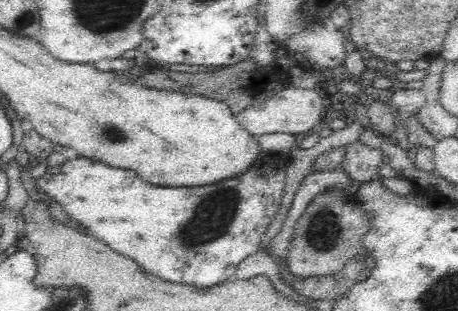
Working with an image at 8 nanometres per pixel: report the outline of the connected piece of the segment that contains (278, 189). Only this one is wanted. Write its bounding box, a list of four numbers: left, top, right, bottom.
[36,151,291,288]

